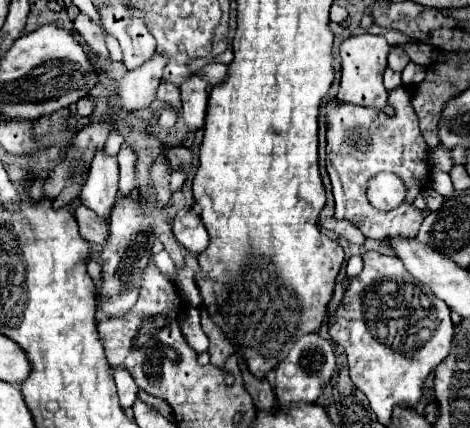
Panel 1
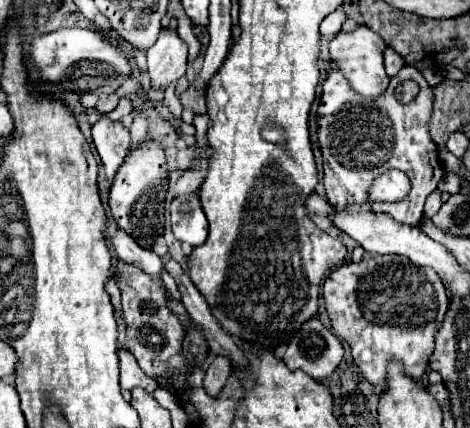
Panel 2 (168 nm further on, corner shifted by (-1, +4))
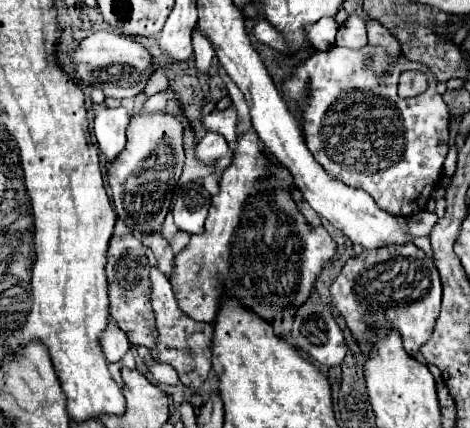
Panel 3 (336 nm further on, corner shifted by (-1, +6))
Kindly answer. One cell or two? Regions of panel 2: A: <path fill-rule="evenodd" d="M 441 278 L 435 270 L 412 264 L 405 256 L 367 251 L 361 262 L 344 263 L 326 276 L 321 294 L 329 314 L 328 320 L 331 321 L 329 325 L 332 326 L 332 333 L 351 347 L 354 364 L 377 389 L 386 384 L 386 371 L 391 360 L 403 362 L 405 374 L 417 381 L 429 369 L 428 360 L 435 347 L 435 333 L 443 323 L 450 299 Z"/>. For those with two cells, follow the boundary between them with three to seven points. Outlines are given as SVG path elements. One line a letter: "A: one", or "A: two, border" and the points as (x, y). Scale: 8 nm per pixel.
A: one

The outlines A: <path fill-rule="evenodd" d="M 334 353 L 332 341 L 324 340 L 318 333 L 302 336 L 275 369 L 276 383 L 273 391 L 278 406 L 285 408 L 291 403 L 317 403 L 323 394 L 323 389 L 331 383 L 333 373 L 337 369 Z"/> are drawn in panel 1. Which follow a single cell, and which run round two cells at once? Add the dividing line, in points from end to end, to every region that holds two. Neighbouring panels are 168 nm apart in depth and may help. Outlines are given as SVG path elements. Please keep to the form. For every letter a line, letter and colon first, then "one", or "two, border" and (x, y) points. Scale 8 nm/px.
A: one

